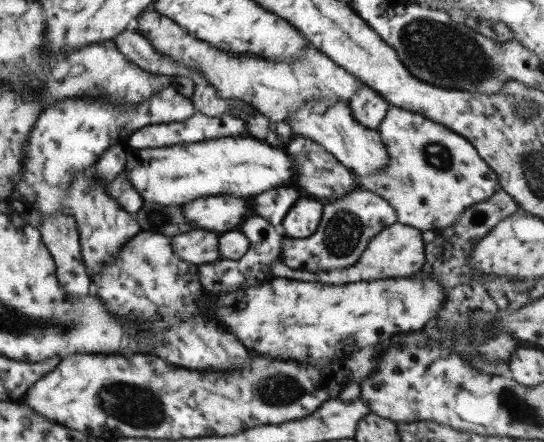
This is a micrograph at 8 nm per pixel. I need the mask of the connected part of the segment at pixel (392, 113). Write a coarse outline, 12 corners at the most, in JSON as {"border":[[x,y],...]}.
{"border":[[390,106],[359,187],[438,232],[498,189],[463,136]]}

